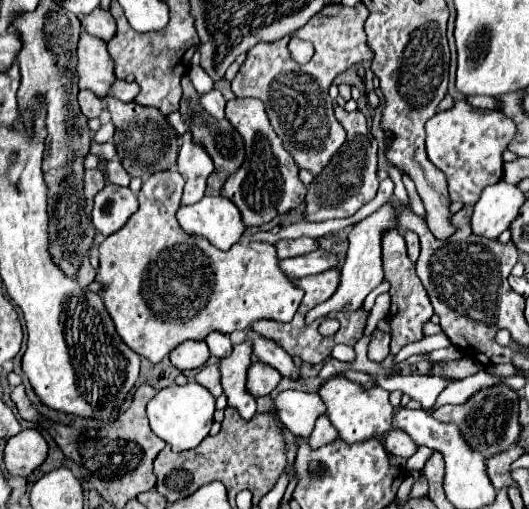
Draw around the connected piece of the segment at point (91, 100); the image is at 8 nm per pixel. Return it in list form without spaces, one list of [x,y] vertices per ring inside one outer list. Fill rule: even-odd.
[[[80,91],[78,93],[78,103],[80,103],[80,109],[82,113],[92,119],[92,117],[100,117],[102,113],[102,101],[92,93],[92,91]]]

